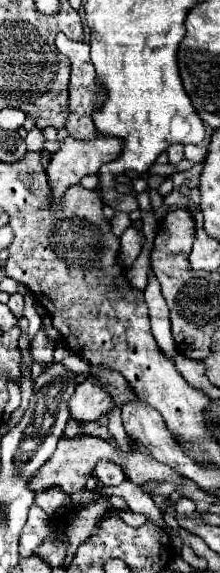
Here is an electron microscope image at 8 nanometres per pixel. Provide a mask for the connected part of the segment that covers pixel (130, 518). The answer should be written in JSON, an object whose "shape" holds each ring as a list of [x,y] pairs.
{"shape":[[[115,510],[115,512],[117,512],[117,516],[123,518],[123,522],[129,524],[129,526],[141,526],[141,524],[147,522],[147,516],[131,512],[131,510]]]}

